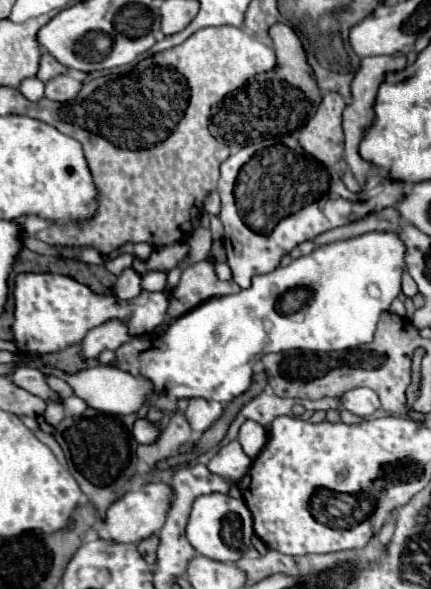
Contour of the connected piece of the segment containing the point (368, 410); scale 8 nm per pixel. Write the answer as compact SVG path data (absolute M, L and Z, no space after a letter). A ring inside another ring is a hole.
M359 387L359 389L347 391L341 397L341 403L343 403L343 407L347 411L351 411L353 415L359 415L359 417L369 417L381 407L377 393L367 389L367 387Z

